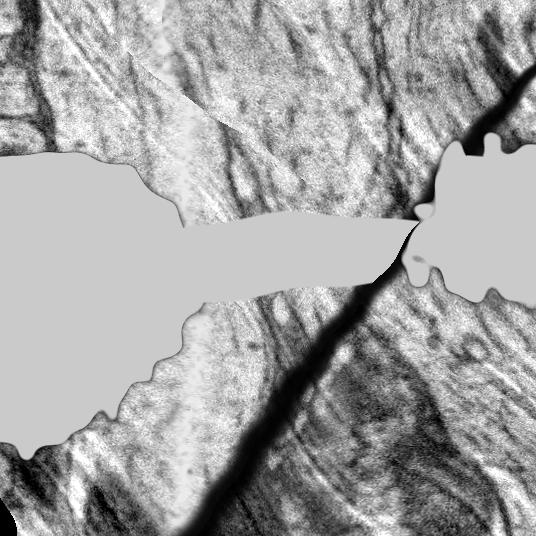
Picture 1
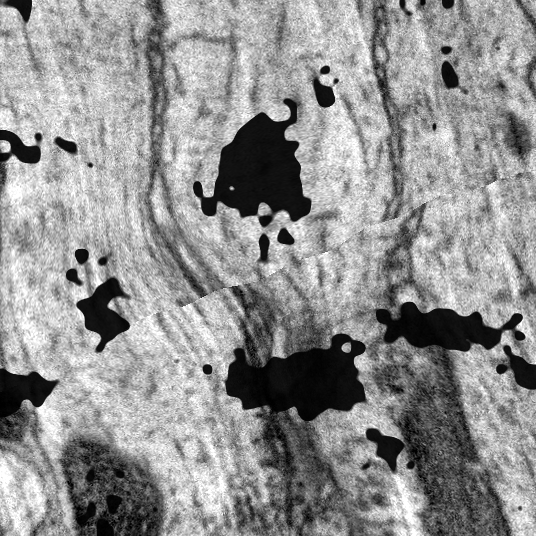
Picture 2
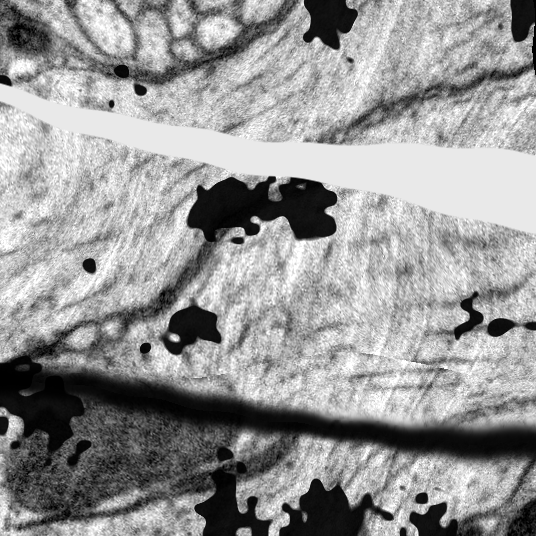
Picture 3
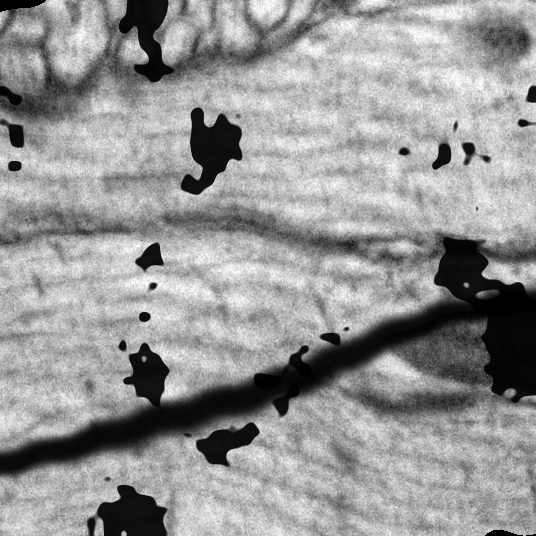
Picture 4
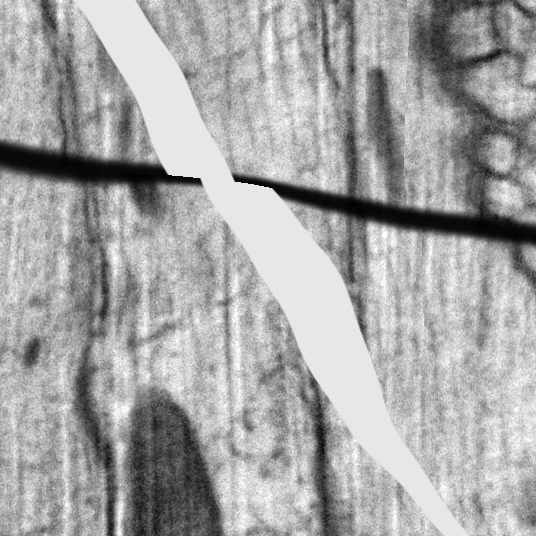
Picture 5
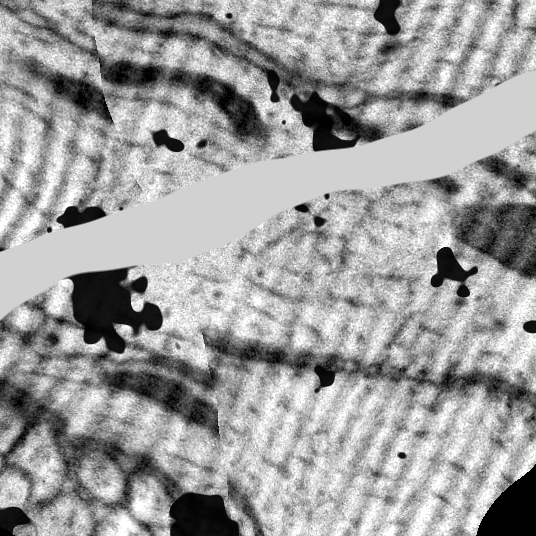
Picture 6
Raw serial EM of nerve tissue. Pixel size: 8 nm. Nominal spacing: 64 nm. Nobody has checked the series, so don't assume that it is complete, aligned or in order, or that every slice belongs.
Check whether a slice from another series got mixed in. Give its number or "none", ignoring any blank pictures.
none

